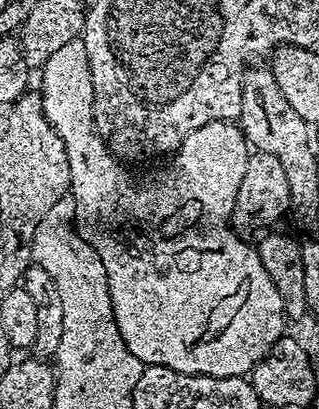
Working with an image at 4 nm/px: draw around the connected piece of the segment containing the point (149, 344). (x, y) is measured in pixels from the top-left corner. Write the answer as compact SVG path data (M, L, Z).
M78 38L63 42L51 58L47 58L41 72L41 109L45 112L47 122L59 134L63 146L67 152L67 166L69 167L69 191L68 195L75 202L75 227L82 236L88 238L99 258L103 262L103 270L107 276L109 298L113 307L113 318L117 324L117 330L127 350L135 354L135 358L141 360L142 365L158 364L167 366L173 372L186 372L192 376L240 376L252 372L253 367L270 352L275 342L286 335L287 317L285 315L285 303L279 298L279 290L275 290L275 282L263 270L263 262L257 257L256 251L249 248L231 227L231 217L235 206L235 194L239 194L239 182L243 182L243 174L247 170L247 162L251 155L251 149L245 143L245 136L241 133L236 123L227 120L216 120L207 126L199 126L181 143L180 148L172 153L169 165L162 176L153 176L150 180L136 180L128 172L126 165L112 156L105 143L97 133L97 123L93 120L93 83L91 82L91 68L87 58L84 39Z

